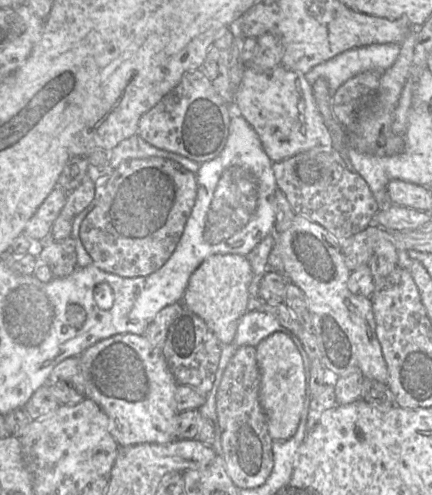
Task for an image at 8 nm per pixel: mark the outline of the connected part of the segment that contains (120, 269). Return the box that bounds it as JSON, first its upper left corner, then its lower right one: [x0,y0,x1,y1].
[80,159,197,277]

